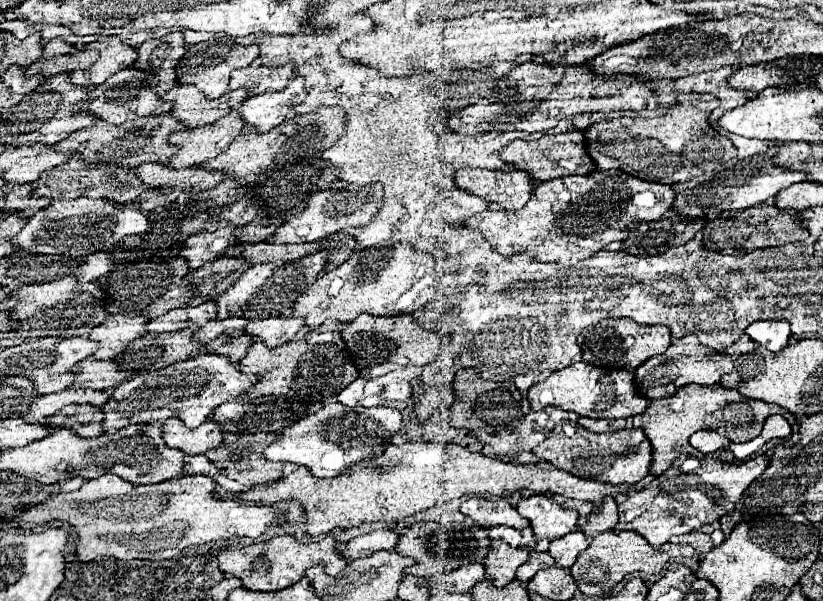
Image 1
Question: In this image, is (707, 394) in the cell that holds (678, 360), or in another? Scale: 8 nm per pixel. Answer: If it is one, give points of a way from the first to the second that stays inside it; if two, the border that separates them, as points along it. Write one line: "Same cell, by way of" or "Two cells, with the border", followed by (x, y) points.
Two cells, with the border (651, 400), (674, 395), (679, 387), (689, 383), (714, 385), (721, 382)

